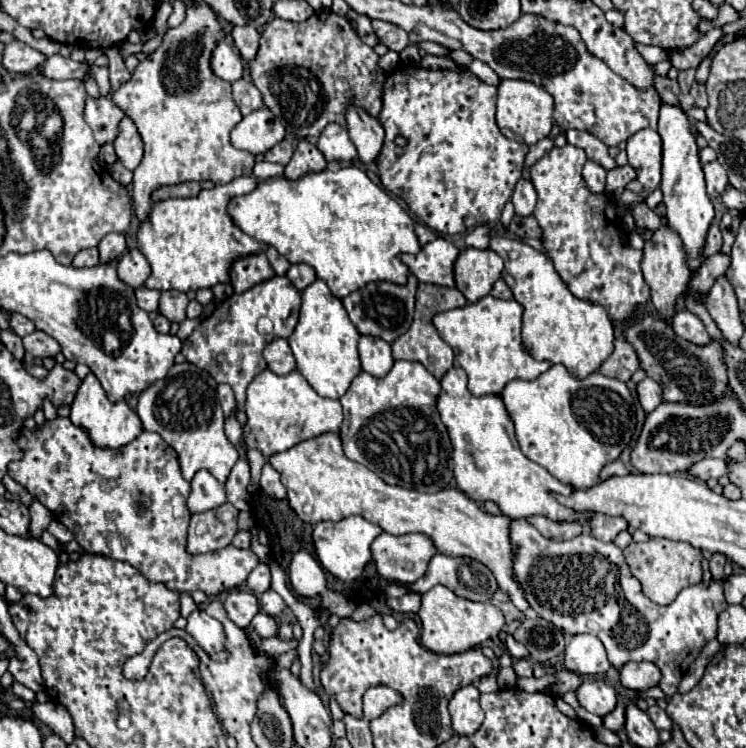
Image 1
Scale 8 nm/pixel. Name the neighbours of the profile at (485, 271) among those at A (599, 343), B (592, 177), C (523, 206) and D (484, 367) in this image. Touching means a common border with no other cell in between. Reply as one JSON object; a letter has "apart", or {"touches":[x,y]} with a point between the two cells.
{"A":{"touches":[500,257]},"B":"apart","C":"apart","D":{"touches":[479,299]}}

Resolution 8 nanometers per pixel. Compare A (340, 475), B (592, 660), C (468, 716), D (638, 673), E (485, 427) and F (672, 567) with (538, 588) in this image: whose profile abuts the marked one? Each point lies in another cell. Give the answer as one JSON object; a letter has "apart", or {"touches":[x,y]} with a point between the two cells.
{"A":{"touches":[512,566]},"B":{"touches":[598,639]},"C":"apart","D":{"touches":[650,661]},"E":{"touches":[519,518]},"F":{"touches":[641,585]}}

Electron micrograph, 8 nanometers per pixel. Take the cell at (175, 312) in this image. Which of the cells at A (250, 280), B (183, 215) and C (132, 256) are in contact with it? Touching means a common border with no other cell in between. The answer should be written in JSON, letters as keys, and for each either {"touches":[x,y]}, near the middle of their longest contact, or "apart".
{"A":"apart","B":{"touches":[174,289]},"C":"apart"}

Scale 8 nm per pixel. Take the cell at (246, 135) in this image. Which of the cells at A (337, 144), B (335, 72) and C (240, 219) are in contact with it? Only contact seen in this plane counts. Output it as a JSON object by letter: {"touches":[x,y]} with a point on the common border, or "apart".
{"A":"apart","B":{"touches":[277,118]},"C":"apart"}

